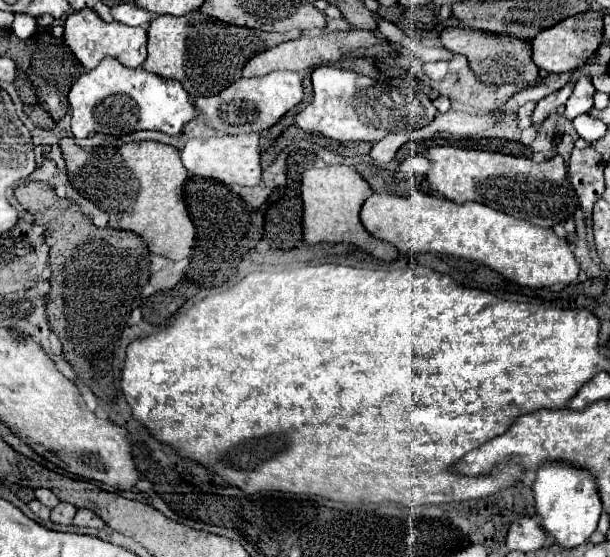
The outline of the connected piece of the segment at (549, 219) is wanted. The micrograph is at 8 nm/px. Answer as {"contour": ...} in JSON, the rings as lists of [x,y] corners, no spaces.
{"contour":[[[446,145],[430,147],[422,155],[430,161],[426,179],[432,189],[458,205],[468,201],[484,203],[496,211],[520,217],[538,227],[554,227],[556,223],[570,219],[578,207],[572,185],[568,185],[564,161],[560,155],[544,163],[534,163],[532,159],[524,157]]]}

